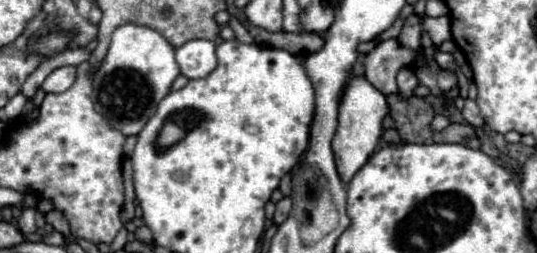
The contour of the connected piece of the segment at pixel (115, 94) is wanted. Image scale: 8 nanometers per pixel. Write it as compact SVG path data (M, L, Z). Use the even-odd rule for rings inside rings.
M121 25L115 29L109 51L93 77L93 105L99 115L123 135L139 135L149 117L157 111L163 97L169 95L179 75L175 49L153 29L141 25Z

